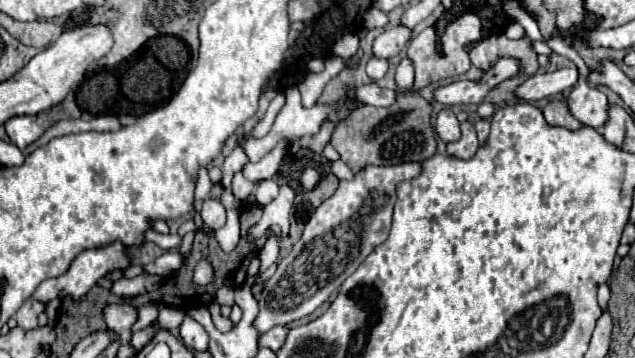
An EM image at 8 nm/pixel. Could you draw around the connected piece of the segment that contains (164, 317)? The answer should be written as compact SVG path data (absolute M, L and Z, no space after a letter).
M163 304L163 306L159 306L159 314L157 314L153 326L163 328L163 330L171 330L171 328L181 326L183 316L185 316L185 314L183 314L179 308L175 308L175 306L165 306L165 304Z

